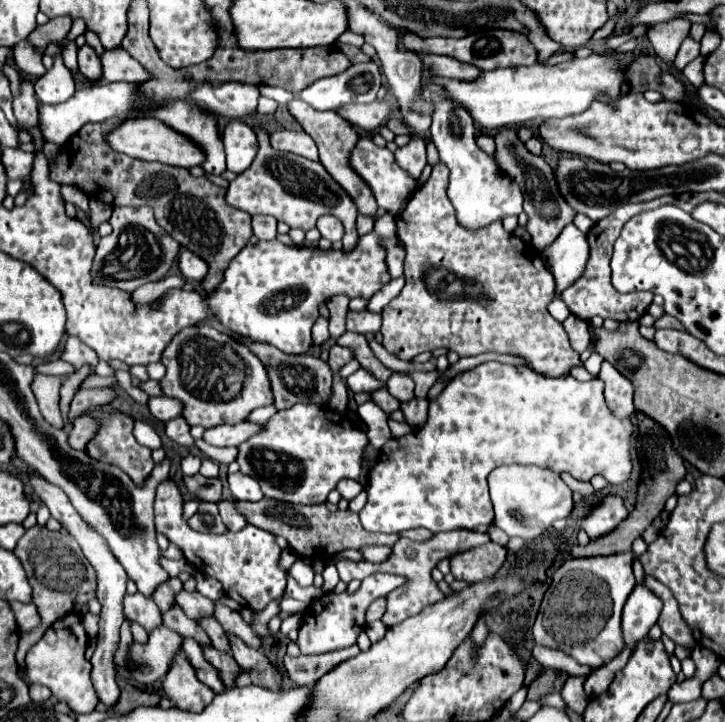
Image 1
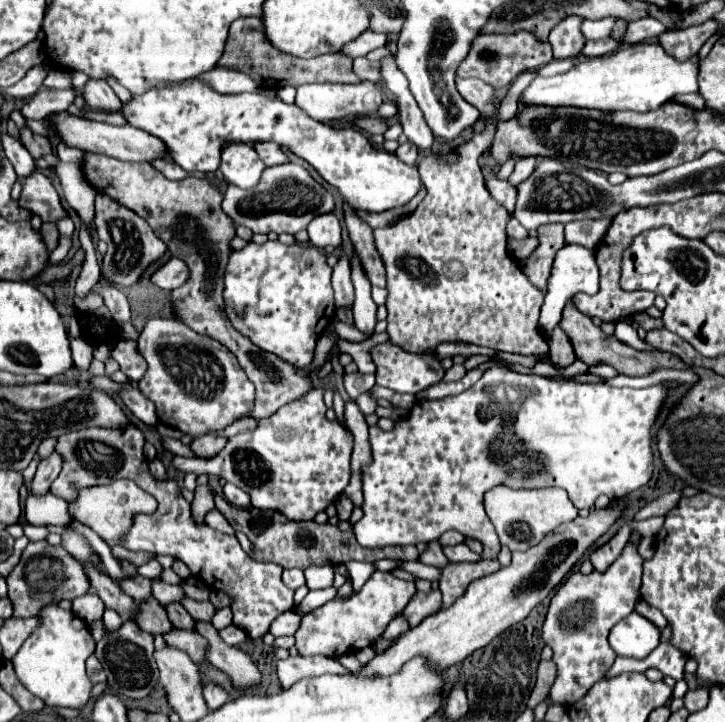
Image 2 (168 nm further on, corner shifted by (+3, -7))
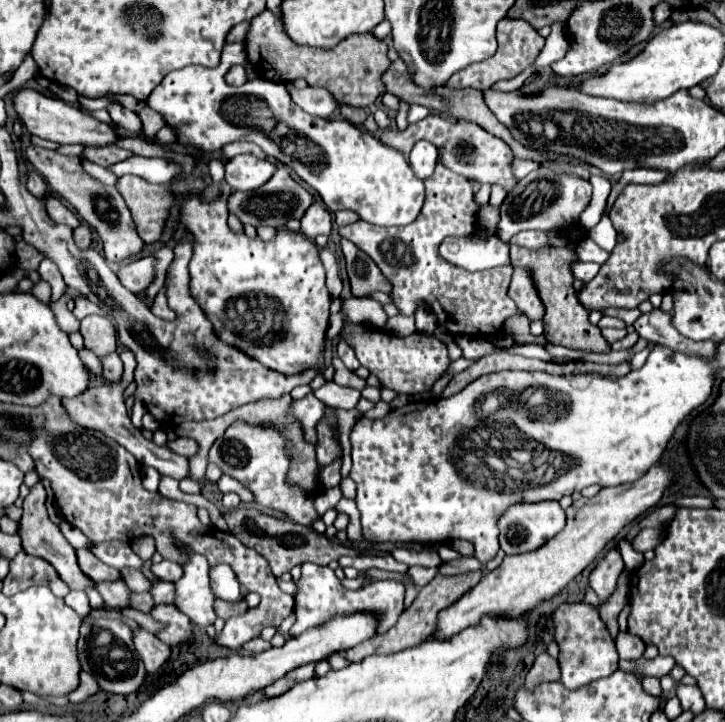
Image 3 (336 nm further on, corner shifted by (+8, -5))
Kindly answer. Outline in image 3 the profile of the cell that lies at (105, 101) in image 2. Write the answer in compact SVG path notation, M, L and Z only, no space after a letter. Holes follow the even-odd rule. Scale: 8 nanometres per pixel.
M110 104L106 110L108 110L110 118L114 120L114 124L116 124L118 128L122 128L126 134L136 136L136 134L142 132L142 124L140 124L138 116L136 116L132 110L126 110L126 108L120 106L120 104Z

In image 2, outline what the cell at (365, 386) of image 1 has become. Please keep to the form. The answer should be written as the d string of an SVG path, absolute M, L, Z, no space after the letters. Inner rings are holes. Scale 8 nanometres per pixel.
M345 374L345 390L351 400L355 400L359 394L371 390L375 386L375 376L373 374Z

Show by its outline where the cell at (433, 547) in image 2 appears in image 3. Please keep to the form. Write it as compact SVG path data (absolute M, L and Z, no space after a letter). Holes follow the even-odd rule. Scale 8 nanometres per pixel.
M458 558L458 560L452 560L452 562L442 562L440 566L438 566L438 572L440 574L448 574L448 576L452 576L452 574L464 574L464 572L470 572L470 570L476 570L476 568L480 568L482 564L476 560L476 558Z

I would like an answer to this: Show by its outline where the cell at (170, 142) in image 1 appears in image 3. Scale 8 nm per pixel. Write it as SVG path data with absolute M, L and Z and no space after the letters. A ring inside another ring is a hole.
M22 88L14 94L14 106L18 116L22 118L24 126L30 134L36 134L44 140L56 142L56 144L80 144L80 146L110 146L116 144L122 136L106 122L94 120L80 112L78 106L68 104L60 98L44 96L34 88Z

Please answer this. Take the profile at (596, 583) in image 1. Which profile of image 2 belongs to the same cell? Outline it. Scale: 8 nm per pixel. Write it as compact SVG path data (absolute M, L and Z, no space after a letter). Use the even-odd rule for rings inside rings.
M629 540L623 554L603 574L571 574L551 600L547 620L543 624L543 640L555 652L553 662L557 664L557 678L551 686L551 700L561 706L581 700L593 684L605 678L617 658L607 636L619 620L633 612L635 602L639 600L643 558L637 552L637 544L639 540Z

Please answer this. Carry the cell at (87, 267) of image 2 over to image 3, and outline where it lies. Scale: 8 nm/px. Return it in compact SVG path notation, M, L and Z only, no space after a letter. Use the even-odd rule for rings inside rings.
M86 316L82 320L80 334L84 336L84 346L90 348L98 358L104 358L104 354L110 354L118 348L116 328L110 318Z

